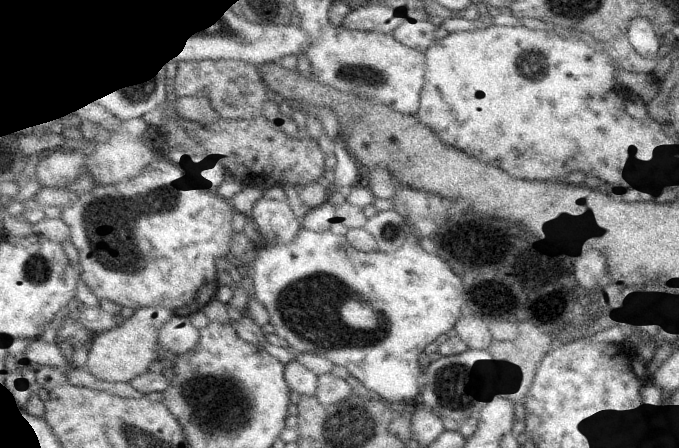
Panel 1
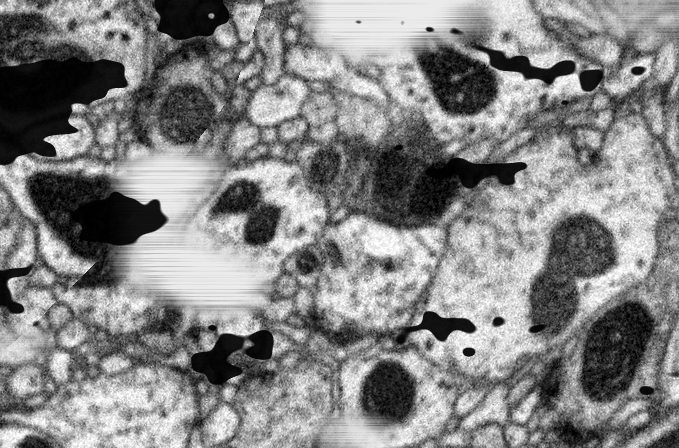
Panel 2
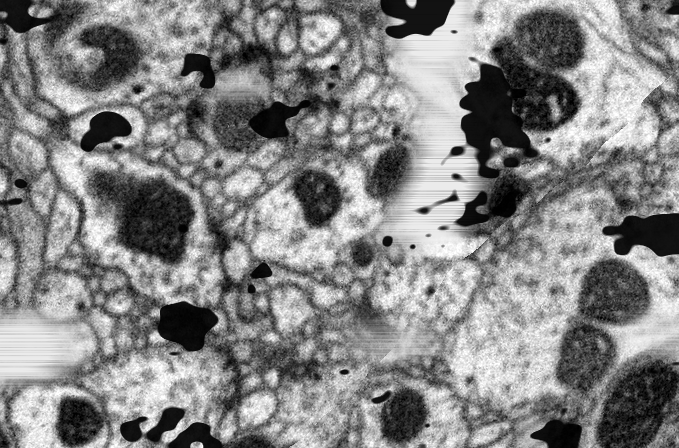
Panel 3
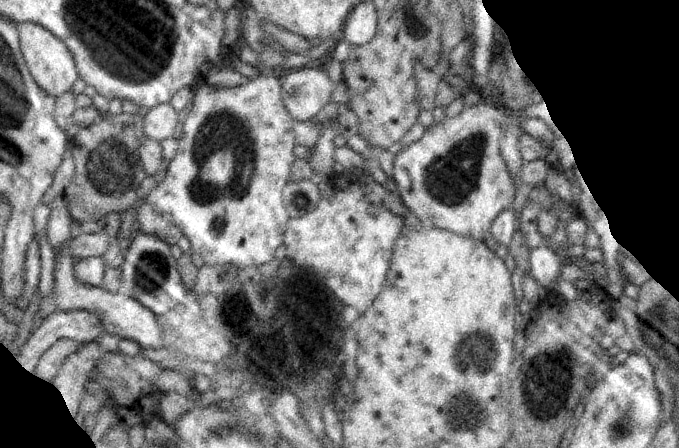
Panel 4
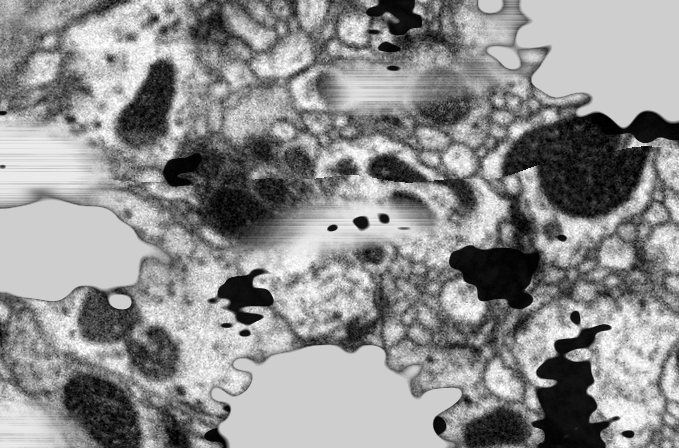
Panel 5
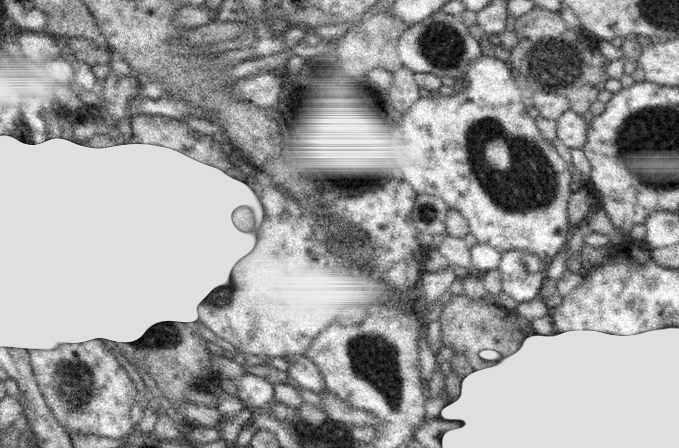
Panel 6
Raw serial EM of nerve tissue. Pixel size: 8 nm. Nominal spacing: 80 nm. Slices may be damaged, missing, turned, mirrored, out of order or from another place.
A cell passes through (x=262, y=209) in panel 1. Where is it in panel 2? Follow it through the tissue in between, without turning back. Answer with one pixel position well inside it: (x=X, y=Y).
(x=238, y=327)

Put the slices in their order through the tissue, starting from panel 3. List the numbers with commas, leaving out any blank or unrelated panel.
3, 2, 5, 4, 6, 1

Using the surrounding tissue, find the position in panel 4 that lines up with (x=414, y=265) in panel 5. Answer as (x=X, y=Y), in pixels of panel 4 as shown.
(x=292, y=155)

